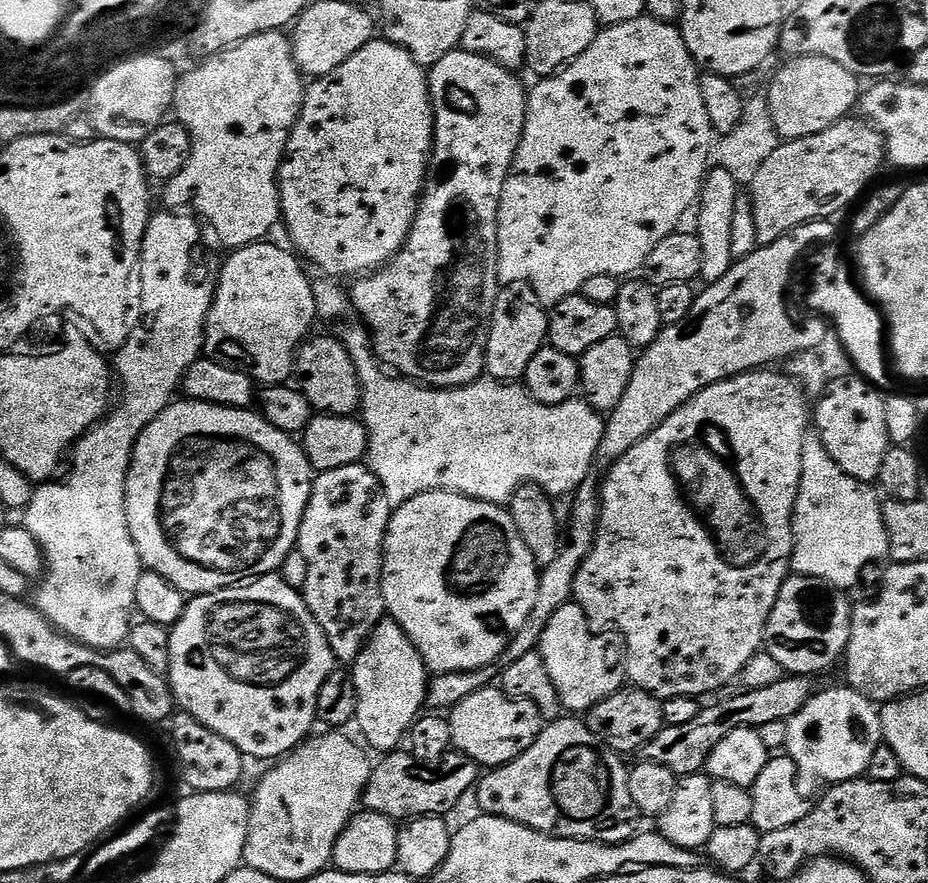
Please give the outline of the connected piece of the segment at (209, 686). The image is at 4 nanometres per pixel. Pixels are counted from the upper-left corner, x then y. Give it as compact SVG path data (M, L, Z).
M278 574L257 576L251 582L237 584L231 588L223 588L217 592L207 592L201 596L193 596L185 603L184 613L177 624L170 628L172 637L170 638L170 670L166 677L168 685L172 688L172 697L176 699L176 708L180 712L190 714L202 722L214 734L222 734L245 756L256 760L268 760L276 762L301 747L309 739L313 731L312 724L317 723L316 707L318 706L318 694L322 690L322 682L337 667L338 661L332 653L330 642L323 632L322 626L314 618L314 614L306 606L303 595L297 589L290 587L286 581Z

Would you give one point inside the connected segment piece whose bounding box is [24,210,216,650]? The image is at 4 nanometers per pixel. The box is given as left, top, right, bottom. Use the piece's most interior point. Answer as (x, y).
(92, 567)

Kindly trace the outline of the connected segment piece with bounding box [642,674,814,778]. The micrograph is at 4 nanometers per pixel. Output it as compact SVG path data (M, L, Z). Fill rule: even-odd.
M785 675L784 679L765 686L763 690L750 690L734 698L717 699L717 704L701 707L698 718L686 722L686 726L665 726L664 729L642 749L643 759L658 762L658 766L670 766L676 777L692 776L704 772L710 750L734 730L754 728L759 730L770 722L787 722L814 694L813 681L807 676Z

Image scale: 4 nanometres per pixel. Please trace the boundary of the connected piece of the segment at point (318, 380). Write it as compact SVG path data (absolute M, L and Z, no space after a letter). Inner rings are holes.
M313 335L304 341L300 346L299 352L296 353L296 366L294 369L295 379L298 381L298 387L303 392L304 397L312 403L313 409L317 413L325 416L350 416L361 407L360 403L360 383L358 374L354 370L354 362L350 354L331 335L325 336Z

